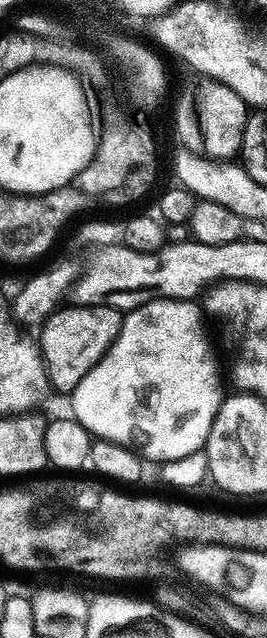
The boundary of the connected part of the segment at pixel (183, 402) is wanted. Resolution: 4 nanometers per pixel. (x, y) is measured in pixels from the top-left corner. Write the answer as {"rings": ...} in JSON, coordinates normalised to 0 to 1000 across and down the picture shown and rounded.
{"rings":[[[573,469],[566,475],[543,475],[494,487],[468,489],[449,522],[427,539],[404,547],[404,553],[390,553],[382,564],[330,585],[315,585],[315,597],[300,597],[300,603],[285,603],[285,610],[258,614],[258,649],[300,666],[315,666],[315,672],[330,672],[352,688],[401,688],[408,694],[446,694],[457,701],[483,701],[536,721],[566,719],[577,729],[644,724],[648,719],[704,716],[712,712],[760,705],[779,679],[794,672],[794,660],[839,624],[839,613],[816,608],[816,569],[801,564],[801,550],[787,545],[783,534],[772,533],[757,500],[764,502],[760,483],[738,473],[708,469]]]}

